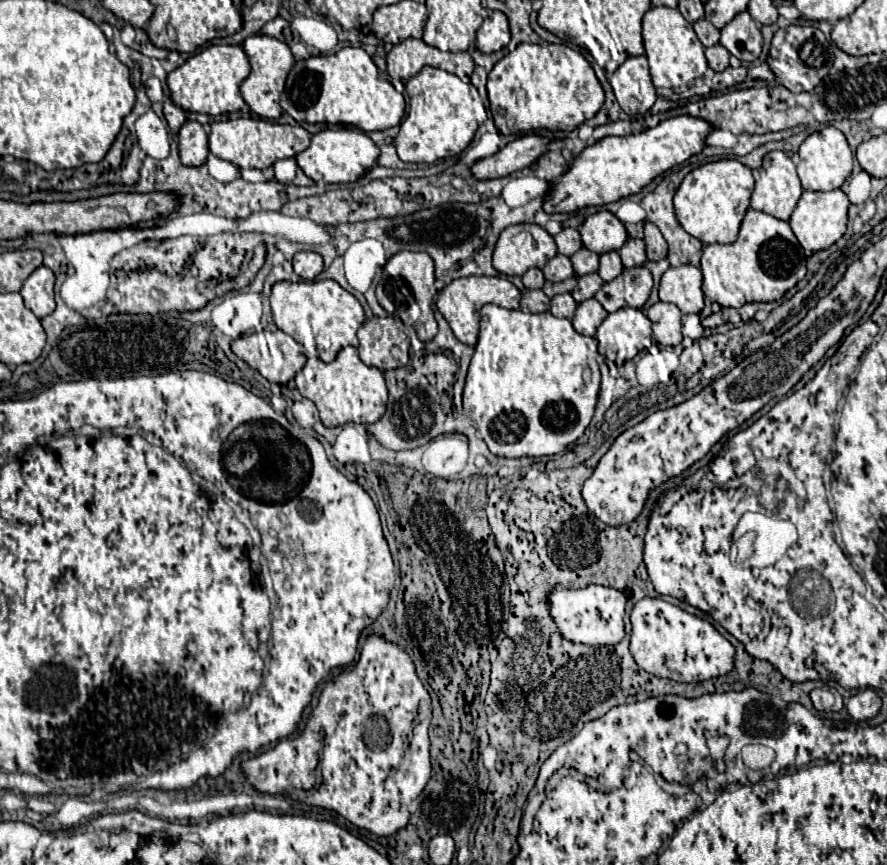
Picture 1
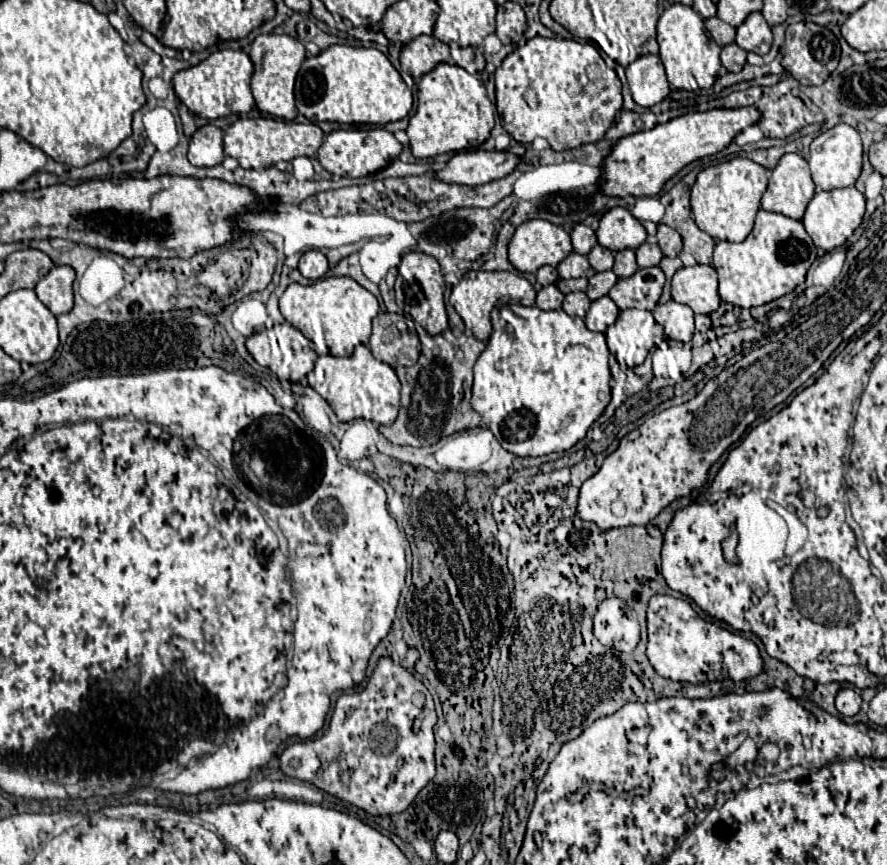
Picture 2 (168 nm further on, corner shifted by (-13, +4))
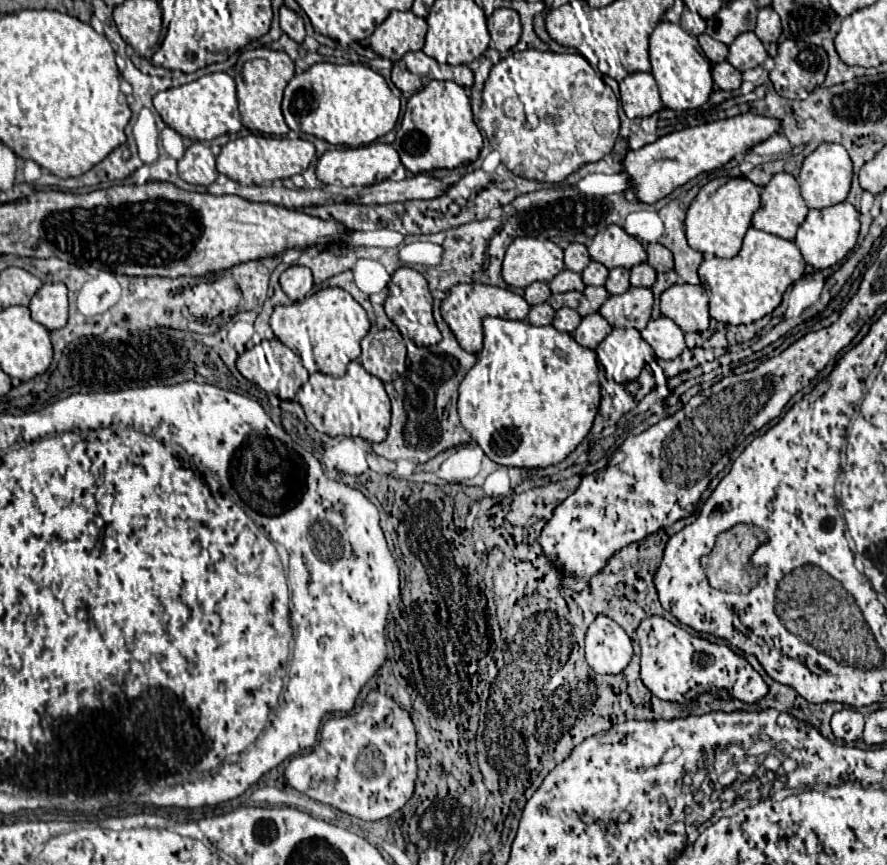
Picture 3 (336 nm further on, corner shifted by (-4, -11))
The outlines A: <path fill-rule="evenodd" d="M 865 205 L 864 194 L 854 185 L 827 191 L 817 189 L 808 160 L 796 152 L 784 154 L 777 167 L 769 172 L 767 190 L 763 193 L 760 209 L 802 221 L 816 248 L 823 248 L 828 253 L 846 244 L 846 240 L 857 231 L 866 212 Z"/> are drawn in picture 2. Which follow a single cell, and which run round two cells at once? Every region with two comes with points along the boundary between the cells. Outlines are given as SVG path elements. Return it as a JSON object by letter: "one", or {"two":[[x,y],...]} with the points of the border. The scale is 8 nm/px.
{"A":{"two":[[817,189],[805,208],[802,220]]}}

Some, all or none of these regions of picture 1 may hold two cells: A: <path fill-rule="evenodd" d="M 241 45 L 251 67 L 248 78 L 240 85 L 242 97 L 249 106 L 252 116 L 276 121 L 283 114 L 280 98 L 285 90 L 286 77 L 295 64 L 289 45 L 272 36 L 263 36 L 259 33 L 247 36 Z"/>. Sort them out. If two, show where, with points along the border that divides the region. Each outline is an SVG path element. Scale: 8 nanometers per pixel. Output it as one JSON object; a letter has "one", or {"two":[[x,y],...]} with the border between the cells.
{"A":"one"}

